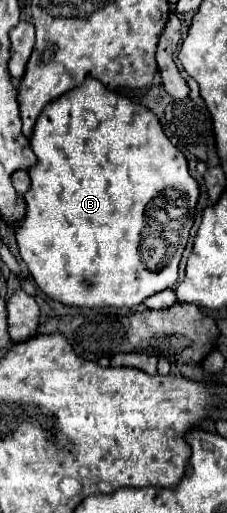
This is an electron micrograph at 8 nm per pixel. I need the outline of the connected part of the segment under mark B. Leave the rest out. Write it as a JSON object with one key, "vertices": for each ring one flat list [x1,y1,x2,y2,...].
{"vertices":[[85,80,81,86,65,92,65,96,57,98,37,118,31,148,37,156,37,164,29,170,31,174,31,188,25,192,27,216,17,228,17,244,19,254,25,260,35,284,53,300,67,304,67,306,81,306,81,308,97,308,97,306,137,306,143,304,145,298,171,288,177,282,177,270,183,256,183,250,189,240,189,230,195,218,195,206,199,202,199,186,189,174,189,164,185,154,165,136,159,118,145,106,133,102,129,96,123,96,115,90,105,88,99,80]]}

